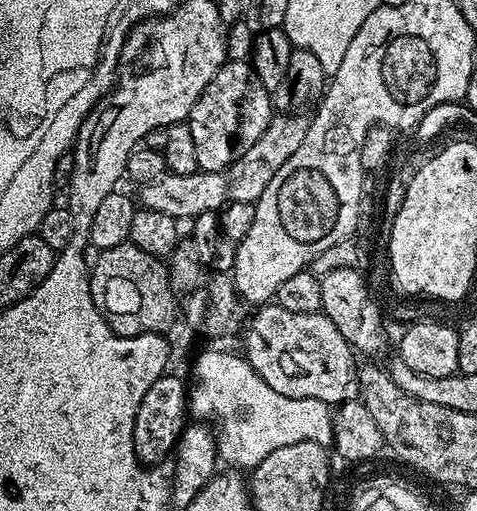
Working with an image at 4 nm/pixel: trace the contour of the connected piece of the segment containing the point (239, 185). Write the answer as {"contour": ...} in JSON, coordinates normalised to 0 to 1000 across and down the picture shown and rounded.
{"contour":[[[631,223],[574,225],[560,254],[551,254],[543,278],[535,278],[535,286],[526,286],[518,301],[503,305],[470,337],[423,337],[419,333],[400,341],[354,337],[329,348],[325,356],[294,362],[294,405],[333,411],[333,419],[358,419],[373,434],[388,434],[417,419],[461,417],[478,397],[530,399],[547,386],[551,372],[560,372],[560,356],[568,356],[568,348],[585,341],[585,325],[593,325],[593,317],[602,317],[602,309],[610,309],[610,301],[627,294],[644,249],[642,229],[635,229],[637,225]]]}

